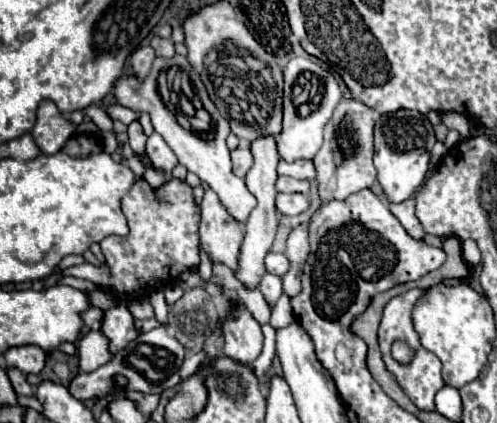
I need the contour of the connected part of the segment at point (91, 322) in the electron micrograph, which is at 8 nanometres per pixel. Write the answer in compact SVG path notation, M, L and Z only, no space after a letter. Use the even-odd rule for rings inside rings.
M90 307L88 311L82 313L82 321L84 321L84 327L88 327L88 329L100 329L100 325L102 325L102 309Z

